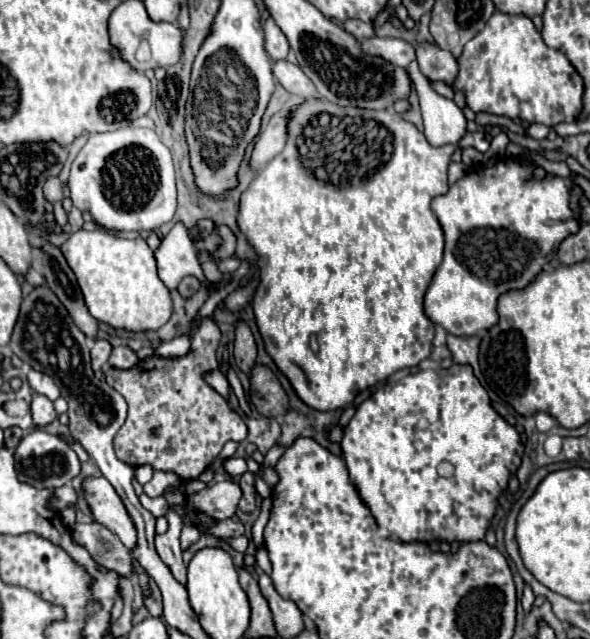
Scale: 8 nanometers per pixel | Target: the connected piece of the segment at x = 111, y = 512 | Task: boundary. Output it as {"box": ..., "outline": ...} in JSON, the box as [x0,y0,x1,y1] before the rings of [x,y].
{"box":[83,477,135,551],"outline":[[[91,477],[83,483],[83,489],[93,519],[113,531],[129,551],[135,549],[135,523],[131,523],[131,515],[127,515],[127,509],[111,483],[103,477]]]}

